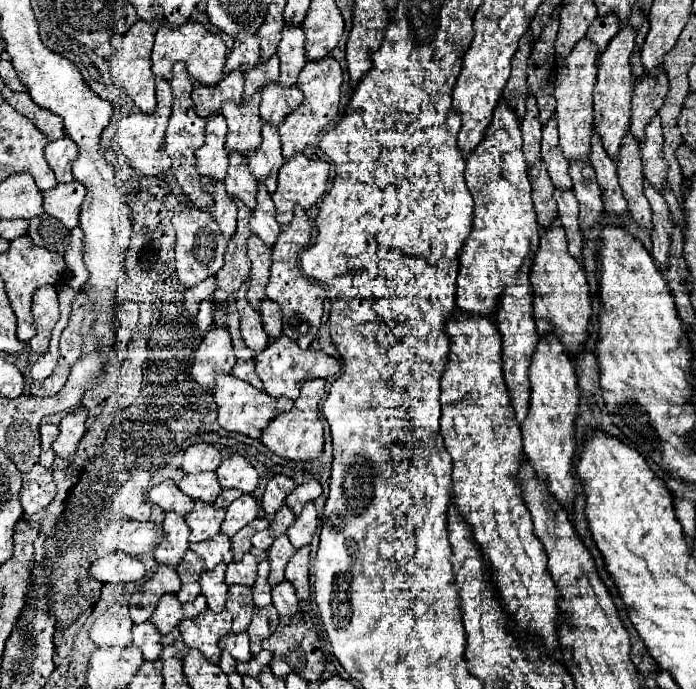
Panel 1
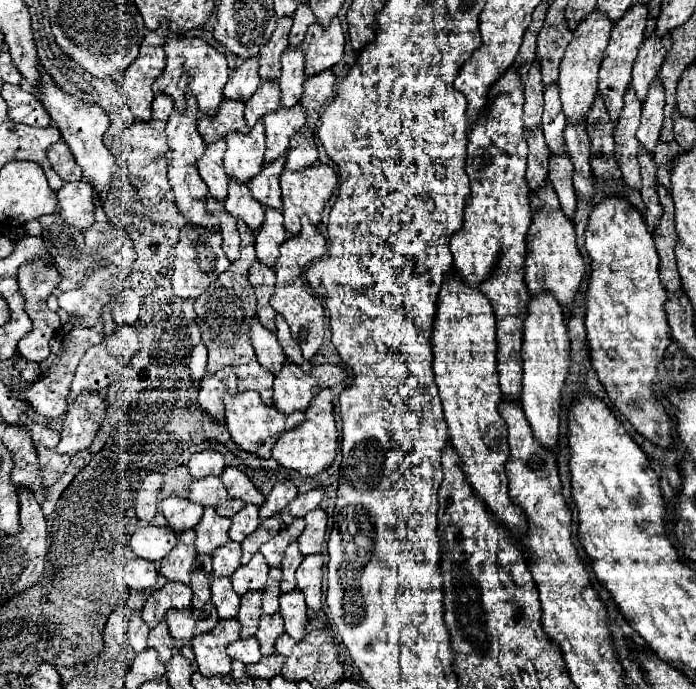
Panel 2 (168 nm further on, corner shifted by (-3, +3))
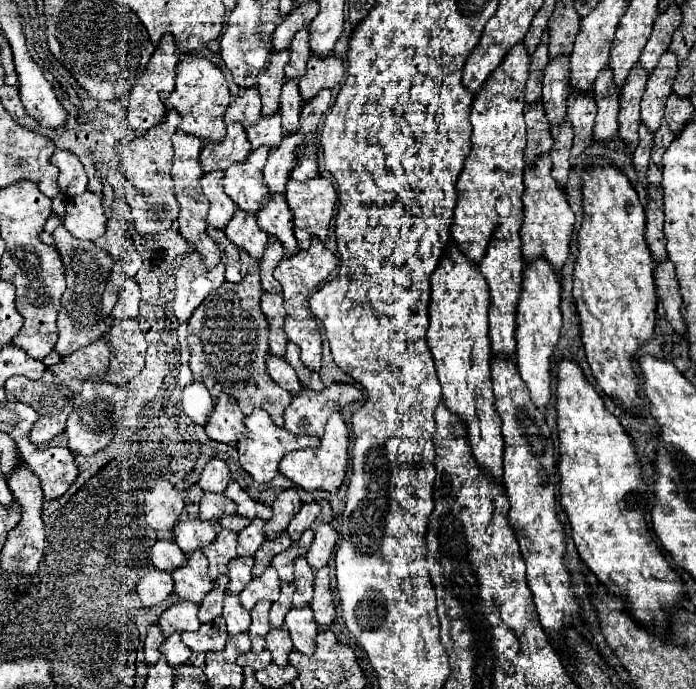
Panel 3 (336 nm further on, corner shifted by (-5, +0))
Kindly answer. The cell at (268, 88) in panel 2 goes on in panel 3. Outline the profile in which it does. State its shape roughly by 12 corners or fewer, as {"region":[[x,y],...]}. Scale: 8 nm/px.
{"region":[[280,114],[260,118],[246,130],[252,150],[280,146]]}

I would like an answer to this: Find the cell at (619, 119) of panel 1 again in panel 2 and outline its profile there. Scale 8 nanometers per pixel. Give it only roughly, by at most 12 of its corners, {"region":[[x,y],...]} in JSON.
{"region":[[634,3],[612,27],[598,93],[618,121],[648,9]]}

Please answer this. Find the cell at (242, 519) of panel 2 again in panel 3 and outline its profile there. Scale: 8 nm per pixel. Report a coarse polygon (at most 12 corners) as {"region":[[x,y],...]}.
{"region":[[256,518],[238,534],[238,554],[254,556],[266,542],[264,520]]}

